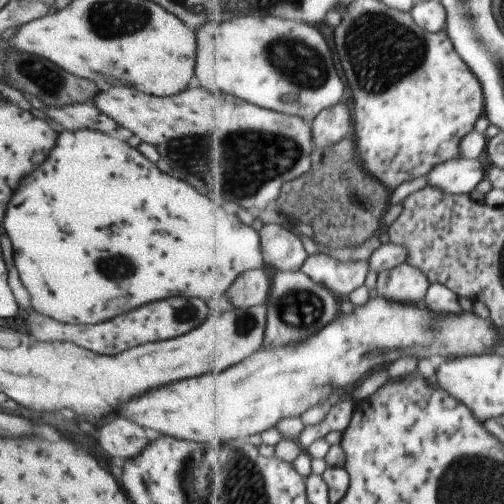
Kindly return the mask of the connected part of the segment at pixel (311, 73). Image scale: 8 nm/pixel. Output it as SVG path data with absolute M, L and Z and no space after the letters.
M240 16L222 23L203 23L196 32L196 55L193 81L205 90L229 93L244 101L288 115L302 116L313 122L320 113L343 100L345 84L333 70L333 56L321 30L313 24L278 16Z

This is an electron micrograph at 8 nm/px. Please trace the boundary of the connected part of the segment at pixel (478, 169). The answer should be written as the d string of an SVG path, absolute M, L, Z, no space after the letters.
M453 159L437 165L428 176L427 184L445 192L462 195L477 188L486 178L488 169L478 159Z

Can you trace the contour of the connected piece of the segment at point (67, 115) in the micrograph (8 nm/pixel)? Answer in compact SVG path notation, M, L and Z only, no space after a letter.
M75 103L64 107L48 107L44 111L56 126L67 131L87 129L115 136L118 124L91 103Z

